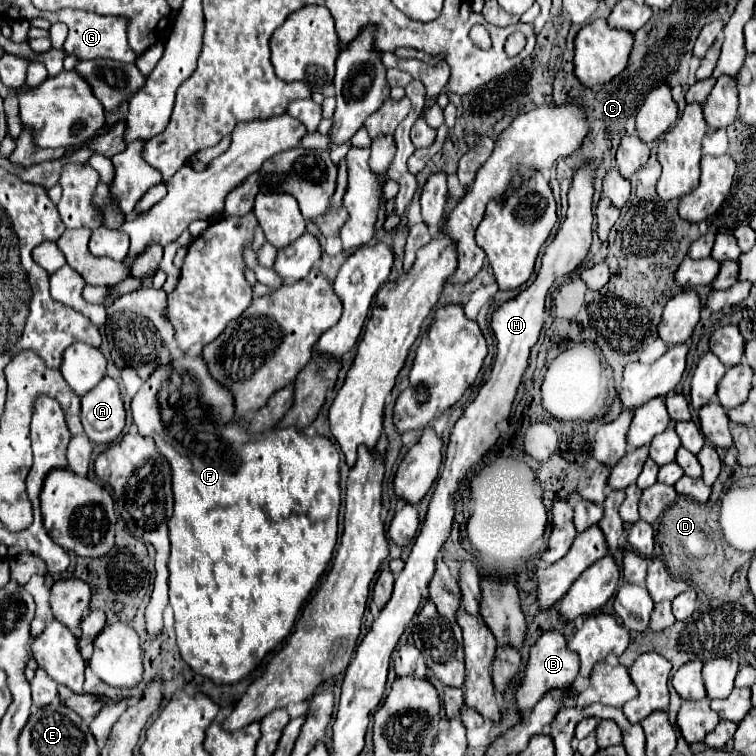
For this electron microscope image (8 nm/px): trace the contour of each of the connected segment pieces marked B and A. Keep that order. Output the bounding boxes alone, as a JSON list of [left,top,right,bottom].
[[517,632,579,710],[81,376,125,444]]

